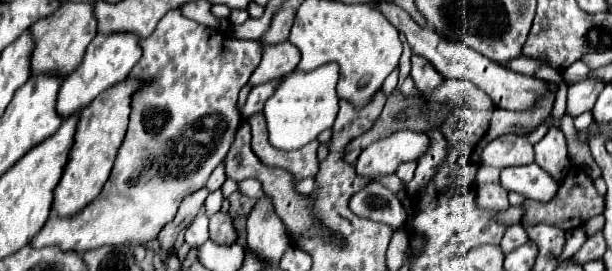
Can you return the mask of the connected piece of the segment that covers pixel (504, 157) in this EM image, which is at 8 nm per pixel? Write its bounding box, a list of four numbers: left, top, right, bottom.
[481,137,533,167]

